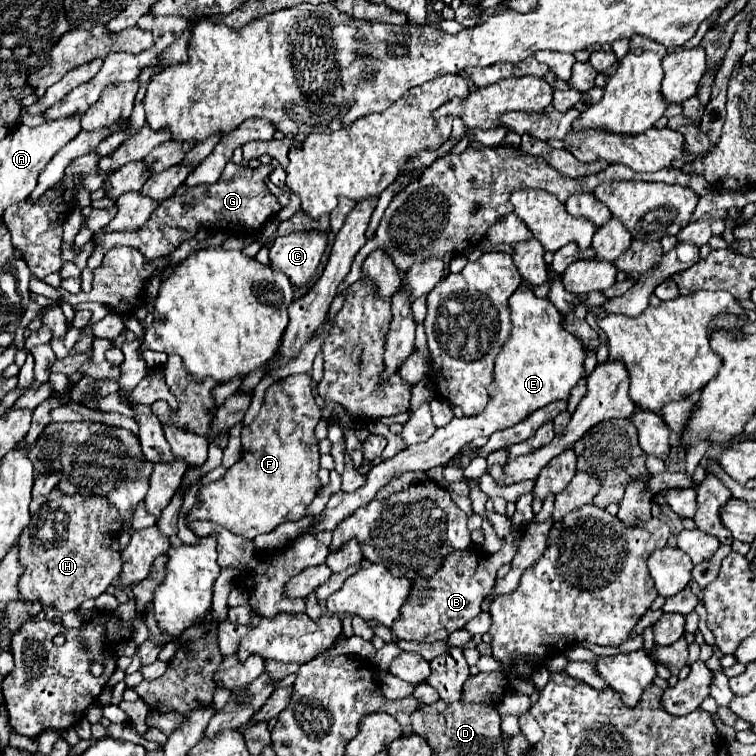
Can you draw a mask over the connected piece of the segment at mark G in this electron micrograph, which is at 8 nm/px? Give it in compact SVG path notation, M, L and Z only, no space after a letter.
M232 161L222 171L222 177L214 185L180 185L176 193L160 201L158 209L152 213L148 223L140 231L98 231L92 237L94 249L108 251L116 245L130 245L140 249L146 259L158 259L162 255L170 255L182 241L192 239L198 229L222 229L226 233L254 233L266 221L270 221L282 207L278 199L266 187L266 177L272 173L272 165L260 165L258 169L250 169L244 165L234 165Z

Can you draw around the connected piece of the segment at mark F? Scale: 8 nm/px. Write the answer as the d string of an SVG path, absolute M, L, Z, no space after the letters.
M300 373L284 377L272 383L266 389L266 397L258 417L248 425L242 427L242 457L234 463L228 473L210 485L200 487L196 495L196 503L188 513L188 521L212 521L216 525L226 527L234 535L242 535L244 539L254 539L256 535L274 531L284 521L296 521L306 513L306 507L314 501L320 479L320 451L318 441L314 437L314 427L320 421L320 407L314 401L312 393L312 375Z

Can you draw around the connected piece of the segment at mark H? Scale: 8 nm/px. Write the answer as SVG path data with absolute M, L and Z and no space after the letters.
M58 497L56 501L48 503L48 515L42 521L42 509L32 515L28 527L22 531L18 547L20 547L20 563L24 567L24 573L18 581L18 591L22 601L38 601L42 607L54 607L60 613L70 613L76 611L86 599L96 599L102 595L110 583L120 575L122 571L122 561L120 561L120 547L118 547L118 537L120 537L120 527L122 519L114 507L108 505L106 497Z

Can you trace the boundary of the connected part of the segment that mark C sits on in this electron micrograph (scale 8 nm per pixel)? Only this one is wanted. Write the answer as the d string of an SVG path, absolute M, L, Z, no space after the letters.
M302 231L278 237L270 247L270 267L282 271L294 287L304 287L320 265L328 235L320 231Z

